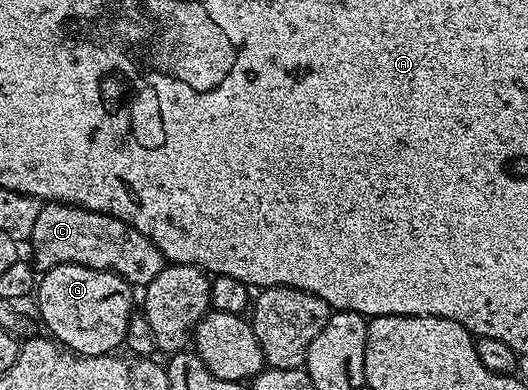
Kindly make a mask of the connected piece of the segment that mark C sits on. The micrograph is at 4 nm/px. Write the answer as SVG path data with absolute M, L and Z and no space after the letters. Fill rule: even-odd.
M64 202L40 205L29 245L36 271L52 270L54 266L61 264L112 270L135 288L146 288L163 271L165 265L164 256L157 244L153 244L149 236L137 232L137 228L117 220L111 214L93 212Z

